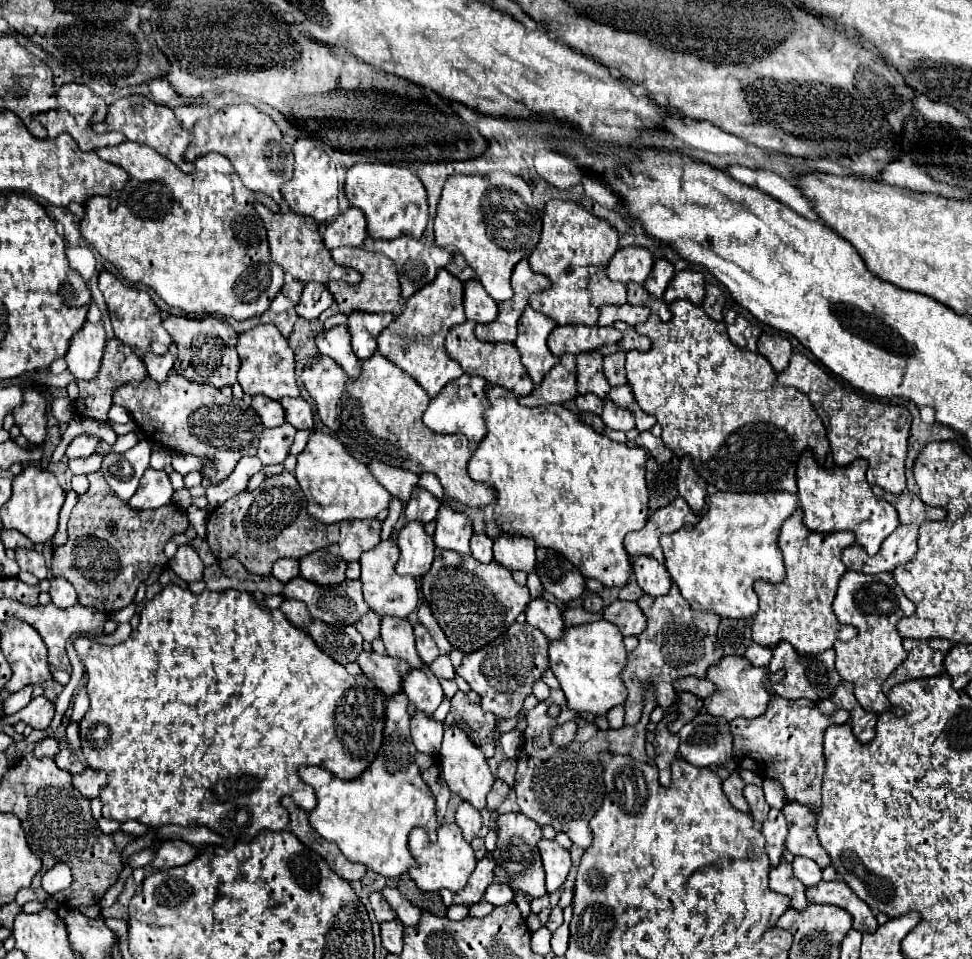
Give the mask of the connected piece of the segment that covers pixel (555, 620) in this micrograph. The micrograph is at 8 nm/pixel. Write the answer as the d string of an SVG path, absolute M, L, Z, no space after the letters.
M545 599L529 601L529 605L525 607L525 617L527 617L527 623L541 629L545 633L545 637L549 637L549 641L553 641L555 637L561 637L561 633L565 629L561 611Z

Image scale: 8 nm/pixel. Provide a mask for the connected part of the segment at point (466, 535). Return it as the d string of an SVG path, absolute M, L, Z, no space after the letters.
M441 505L435 523L437 523L437 529L435 529L433 539L437 547L451 549L461 555L471 555L469 539L473 535L473 527L471 527L469 517L453 511L447 505Z

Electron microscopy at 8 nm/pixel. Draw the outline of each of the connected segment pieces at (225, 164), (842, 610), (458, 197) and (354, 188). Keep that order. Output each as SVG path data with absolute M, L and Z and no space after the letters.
M125 141L117 147L103 147L95 151L101 159L117 163L129 173L129 183L121 191L119 207L109 211L105 197L91 197L85 203L85 219L81 221L81 235L105 259L109 259L129 283L151 287L167 305L179 307L185 313L223 315L237 321L263 315L275 295L285 285L283 269L269 259L267 233L253 203L261 199L273 211L279 205L267 197L247 189L231 161L221 153L207 153L197 157L195 171L183 173L169 159L161 157L147 145Z
M847 571L839 581L839 589L833 601L833 613L841 623L849 623L859 629L859 635L855 639L835 641L833 645L837 653L835 669L839 671L841 679L855 685L855 697L865 711L881 713L891 709L893 705L881 691L881 685L891 675L891 671L907 657L895 625L901 617L913 615L915 605L905 597L891 573L863 575Z
M451 175L435 215L435 241L457 249L475 269L485 291L499 303L513 297L511 271L535 249L541 233L541 211L533 205L529 183L521 175Z
M361 161L347 171L345 195L353 207L359 207L367 217L367 231L373 239L397 239L401 235L421 237L427 227L427 193L417 175L406 169L403 163L385 163L385 161Z

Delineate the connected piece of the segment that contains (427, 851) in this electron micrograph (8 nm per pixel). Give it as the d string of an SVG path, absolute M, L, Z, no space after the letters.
M443 823L439 827L439 839L435 843L429 841L425 829L421 829L421 827L413 829L409 835L409 849L411 849L411 855L417 859L417 865L413 869L409 869L409 875L417 883L417 887L425 889L425 891L441 891L441 889L449 889L453 893L461 891L477 863L473 849L463 839L457 823Z

